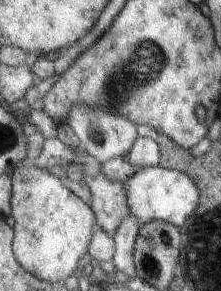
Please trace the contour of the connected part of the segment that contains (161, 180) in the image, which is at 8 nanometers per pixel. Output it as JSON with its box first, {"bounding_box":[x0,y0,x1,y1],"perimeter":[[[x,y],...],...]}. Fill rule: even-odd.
{"bounding_box":[124,164,199,229],"perimeter":[[[158,164],[136,170],[133,175],[127,179],[124,187],[126,189],[129,213],[137,219],[140,226],[152,220],[160,220],[174,224],[177,228],[182,229],[188,217],[190,217],[192,211],[194,211],[199,203],[199,188],[190,177],[184,172],[179,172],[172,168],[163,168]]]}

